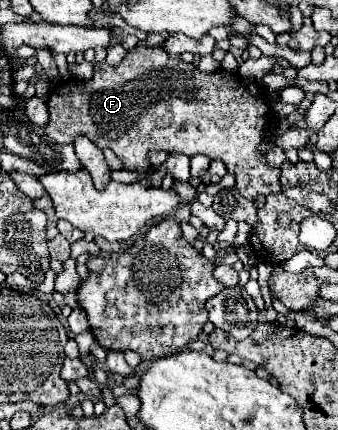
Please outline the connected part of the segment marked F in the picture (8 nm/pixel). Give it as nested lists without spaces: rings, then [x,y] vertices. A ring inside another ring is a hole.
[[[138,44],[136,48],[132,48],[132,50],[126,52],[124,60],[122,60],[118,66],[110,66],[110,64],[106,64],[106,62],[96,64],[94,76],[92,76],[88,82],[76,80],[76,78],[70,78],[70,80],[60,82],[60,84],[52,90],[52,94],[50,94],[50,98],[46,100],[46,104],[48,104],[48,110],[50,110],[50,122],[48,122],[48,126],[44,126],[44,130],[48,132],[48,136],[52,136],[52,138],[54,138],[56,142],[60,142],[60,144],[74,142],[74,138],[80,136],[80,134],[88,136],[98,148],[110,148],[110,150],[114,150],[114,154],[124,160],[124,168],[139,170],[141,176],[140,181],[147,186],[151,186],[151,184],[149,174],[146,174],[150,169],[150,162],[148,162],[146,152],[148,152],[148,150],[164,150],[164,152],[168,152],[168,154],[172,154],[172,152],[180,152],[180,154],[186,154],[186,156],[206,154],[206,156],[212,158],[212,160],[222,160],[224,166],[226,166],[226,170],[236,178],[236,186],[238,186],[240,194],[246,196],[248,200],[254,200],[258,194],[268,196],[268,194],[272,194],[272,192],[282,192],[282,186],[280,186],[280,168],[268,166],[266,158],[256,152],[256,146],[264,140],[264,134],[272,128],[272,120],[268,118],[268,116],[270,116],[270,108],[268,108],[265,93],[261,87],[258,88],[256,82],[244,80],[244,78],[240,78],[238,74],[226,72],[226,70],[218,70],[218,72],[212,72],[212,74],[204,74],[204,72],[200,72],[200,70],[196,68],[196,64],[186,64],[186,62],[182,62],[178,56],[168,56],[160,46],[150,48],[150,46]]]

